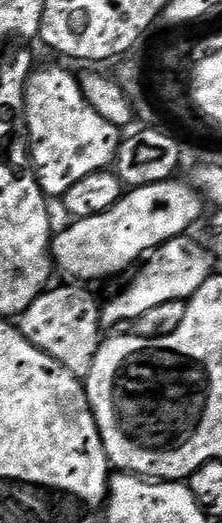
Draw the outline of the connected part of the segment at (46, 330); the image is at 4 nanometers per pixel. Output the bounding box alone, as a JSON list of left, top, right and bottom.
[18,282,102,378]

